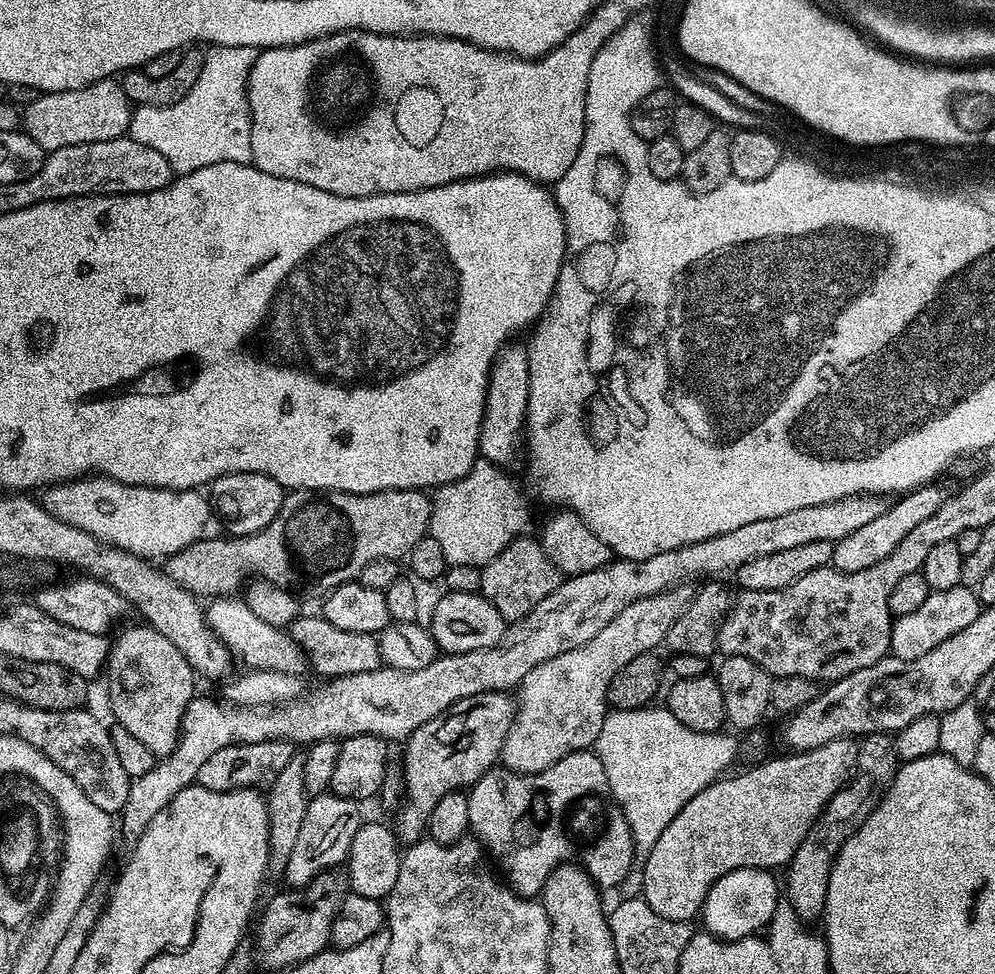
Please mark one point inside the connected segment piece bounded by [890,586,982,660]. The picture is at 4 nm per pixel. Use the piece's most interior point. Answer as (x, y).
(944, 613)

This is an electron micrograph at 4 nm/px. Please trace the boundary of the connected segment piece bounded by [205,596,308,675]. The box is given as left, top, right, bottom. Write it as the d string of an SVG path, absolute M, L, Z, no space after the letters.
M215 597L205 609L208 625L229 651L254 670L294 673L301 675L307 671L304 649L283 629L270 626L268 622L257 617L242 598Z

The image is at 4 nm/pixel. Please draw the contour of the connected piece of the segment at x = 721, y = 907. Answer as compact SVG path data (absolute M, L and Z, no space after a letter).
M740 867L723 875L711 888L702 909L702 921L707 926L705 929L726 942L739 942L742 937L765 929L776 912L782 894L775 876L771 869L760 867Z

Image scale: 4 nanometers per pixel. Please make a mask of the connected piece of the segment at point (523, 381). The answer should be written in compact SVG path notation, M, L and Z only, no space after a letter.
M509 342L500 349L500 352L496 356L496 360L492 363L492 369L488 375L488 397L484 403L484 422L482 424L482 430L480 431L480 450L483 457L490 462L498 466L508 466L508 463L515 458L516 455L521 455L522 449L526 444L526 425L528 423L528 399L530 398L530 370L528 369L528 349L523 343L516 344L517 342Z

